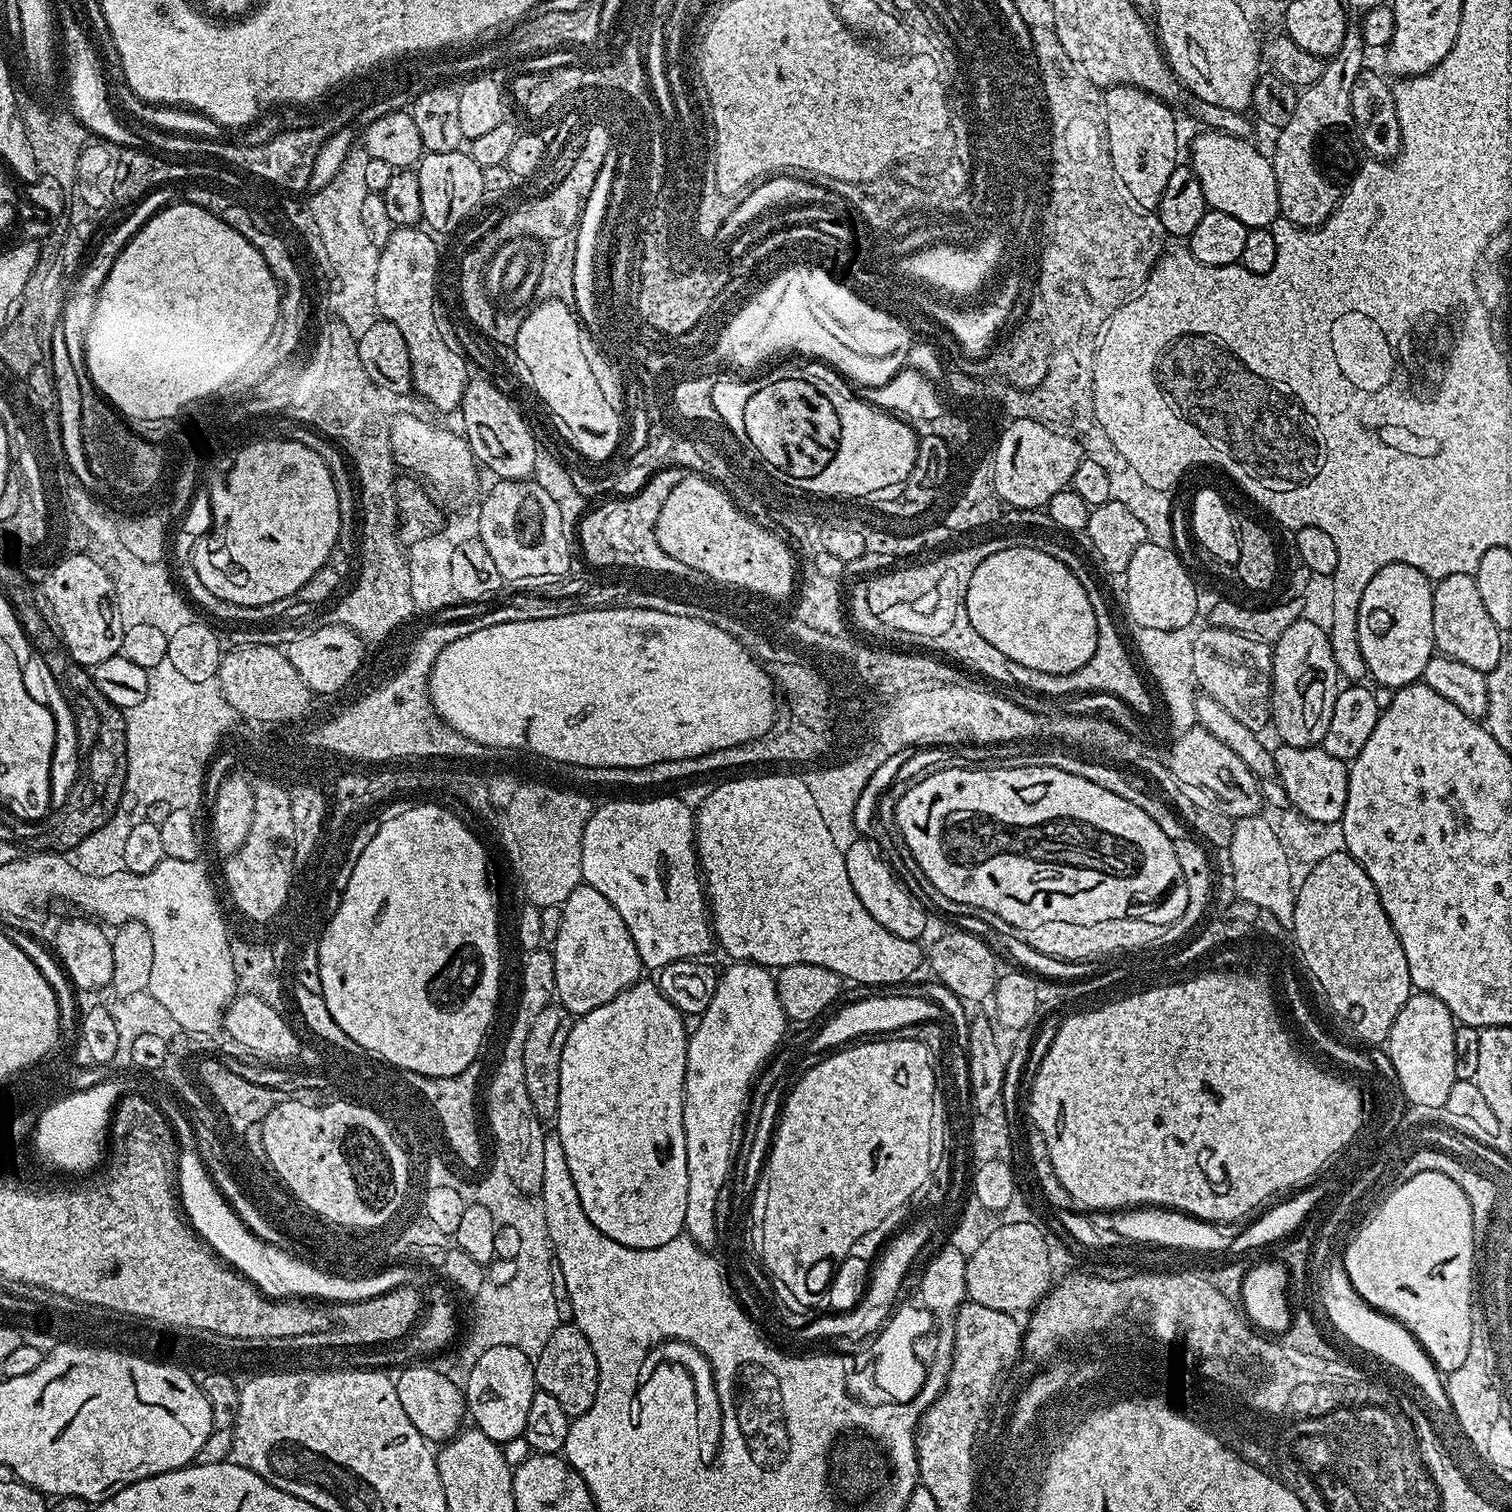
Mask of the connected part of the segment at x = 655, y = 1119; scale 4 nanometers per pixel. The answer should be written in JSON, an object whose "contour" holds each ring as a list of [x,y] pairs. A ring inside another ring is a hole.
{"contour":[[[641,978],[626,990],[619,992],[614,998],[610,998],[610,1002],[606,1002],[606,1006],[598,1006],[598,1010],[590,1010],[586,1015],[579,1017],[571,1025],[569,1036],[566,1038],[565,1048],[562,1050],[561,1092],[558,1094],[558,1110],[554,1121],[554,1132],[562,1142],[562,1150],[566,1150],[566,1162],[570,1166],[570,1178],[574,1178],[574,1187],[578,1190],[580,1205],[586,1214],[586,1218],[590,1218],[590,1222],[594,1222],[594,1226],[598,1226],[598,1230],[602,1230],[602,1234],[614,1238],[614,1242],[622,1242],[622,1246],[630,1246],[631,1248],[657,1248],[666,1242],[670,1242],[675,1236],[679,1236],[684,1232],[684,1219],[686,1218],[686,1138],[684,1137],[684,1127],[682,1126],[682,1106],[684,1105],[684,1075],[686,1074],[686,1054],[688,1053],[689,1038],[689,1033],[686,1031],[686,1028],[684,1032],[684,1023],[686,1023],[686,1020],[682,1013],[660,993],[659,983],[652,981],[651,984],[647,978]]]}

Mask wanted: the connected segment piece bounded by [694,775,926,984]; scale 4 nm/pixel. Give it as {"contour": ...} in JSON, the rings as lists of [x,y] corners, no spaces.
{"contour":[[[744,776],[741,780],[728,780],[720,784],[700,804],[700,809],[695,809],[696,817],[696,855],[699,867],[702,869],[702,883],[706,889],[710,919],[715,943],[721,948],[732,962],[747,962],[761,964],[769,970],[779,970],[791,964],[813,964],[826,966],[826,970],[834,970],[834,974],[844,977],[845,981],[856,984],[900,984],[908,980],[920,968],[920,963],[925,963],[926,952],[915,940],[898,938],[886,926],[874,922],[858,902],[858,894],[854,894],[854,886],[850,886],[850,877],[846,874],[844,852],[834,846],[830,833],[822,822],[821,811],[814,804],[814,797],[806,788],[806,782],[797,776]]]}

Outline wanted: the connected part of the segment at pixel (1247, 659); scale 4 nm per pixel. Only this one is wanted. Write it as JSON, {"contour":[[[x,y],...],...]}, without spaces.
{"contour":[[[1204,626],[1197,631],[1193,640],[1193,664],[1190,667],[1197,689],[1203,695],[1214,698],[1230,718],[1238,718],[1242,726],[1254,733],[1263,733],[1272,718],[1272,644],[1264,643],[1252,636],[1235,633],[1234,630]]]}

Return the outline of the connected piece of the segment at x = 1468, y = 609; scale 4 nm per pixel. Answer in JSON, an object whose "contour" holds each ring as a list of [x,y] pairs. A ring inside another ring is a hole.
{"contour":[[[1450,574],[1435,581],[1432,590],[1434,602],[1434,642],[1436,652],[1441,656],[1458,658],[1466,666],[1487,674],[1498,666],[1506,651],[1505,637],[1490,619],[1486,606],[1478,594],[1478,582],[1473,574]]]}

